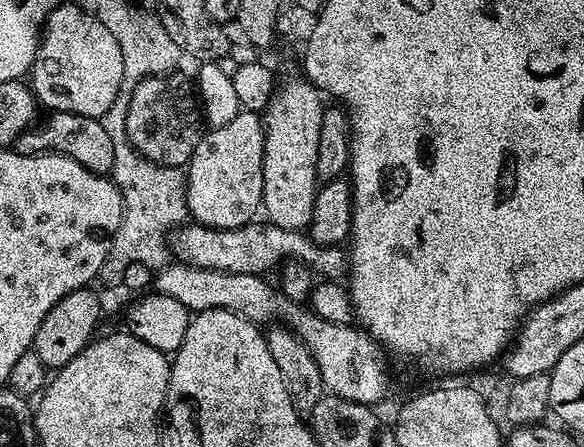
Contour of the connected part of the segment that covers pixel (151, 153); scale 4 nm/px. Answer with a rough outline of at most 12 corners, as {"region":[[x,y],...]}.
{"region":[[181,71],[134,85],[128,141],[187,166],[204,116]]}

